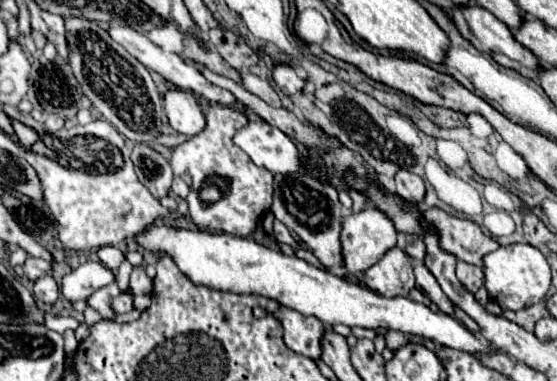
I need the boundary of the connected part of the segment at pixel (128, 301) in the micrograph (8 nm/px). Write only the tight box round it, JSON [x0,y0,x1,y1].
[112,293,134,313]

